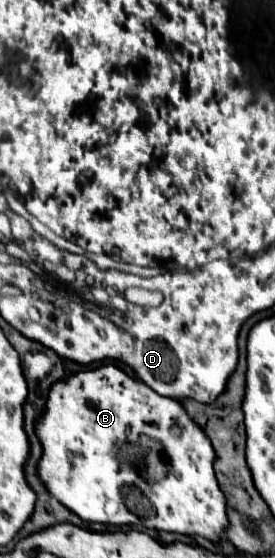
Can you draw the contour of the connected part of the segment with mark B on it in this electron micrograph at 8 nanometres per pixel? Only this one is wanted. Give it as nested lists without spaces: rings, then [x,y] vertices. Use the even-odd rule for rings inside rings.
[[[104,365],[100,369],[94,369],[94,371],[82,371],[82,373],[76,373],[72,375],[70,379],[66,381],[60,381],[60,383],[54,383],[54,387],[50,389],[50,405],[46,405],[44,413],[42,413],[42,421],[38,421],[38,437],[42,441],[42,447],[44,447],[44,453],[42,453],[42,459],[40,459],[40,465],[38,465],[38,473],[42,477],[42,481],[46,481],[46,487],[48,491],[64,505],[68,507],[72,513],[76,513],[78,517],[84,519],[84,521],[90,521],[90,523],[110,523],[110,525],[146,525],[150,529],[162,529],[162,531],[170,531],[170,533],[182,533],[182,535],[190,535],[190,537],[206,537],[210,541],[218,541],[222,535],[224,535],[224,529],[228,525],[226,521],[226,499],[222,497],[222,491],[218,489],[218,481],[214,477],[214,469],[212,469],[212,463],[214,463],[214,449],[210,445],[210,441],[206,439],[206,435],[202,435],[202,431],[198,429],[198,425],[194,425],[194,421],[190,421],[190,417],[186,417],[182,405],[178,401],[170,401],[168,397],[160,397],[158,393],[154,393],[146,383],[138,381],[138,379],[132,379],[128,377],[124,371],[120,371],[118,367],[114,365]],[[140,435],[146,435],[154,441],[158,441],[162,445],[162,451],[166,453],[168,457],[168,471],[166,475],[162,477],[162,481],[148,481],[140,475],[140,471],[134,467],[134,465],[124,465],[120,459],[118,459],[118,449],[122,443],[138,443]],[[128,487],[134,487],[134,493],[128,493]],[[104,491],[108,493],[110,491],[110,499],[104,499]],[[102,501],[110,501],[108,503],[108,509],[102,509]]]

